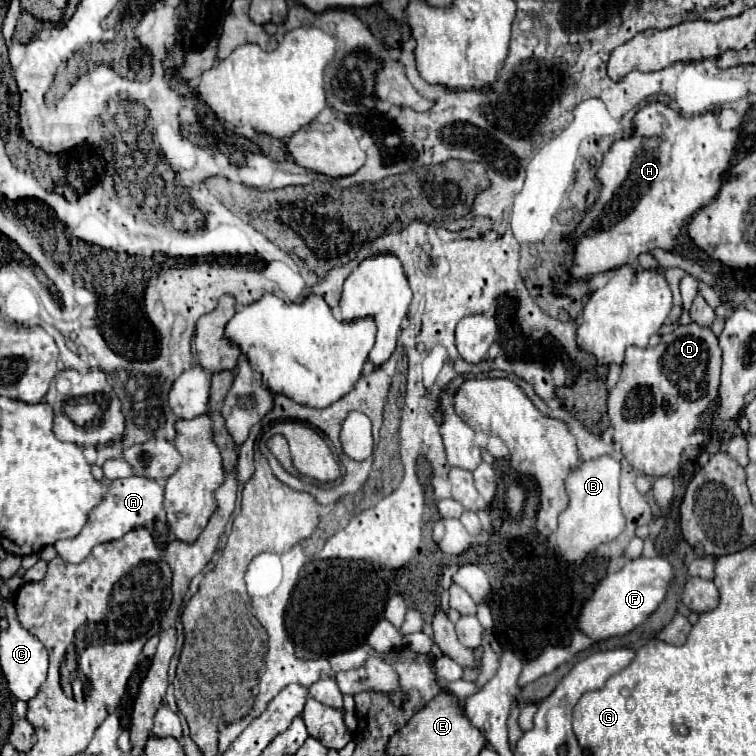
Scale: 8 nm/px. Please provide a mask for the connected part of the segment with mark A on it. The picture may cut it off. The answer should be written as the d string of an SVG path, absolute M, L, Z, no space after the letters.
M129 476L129 478L113 480L113 484L111 484L109 492L105 494L105 498L101 500L101 504L91 510L91 514L87 518L87 524L81 530L81 534L75 536L75 538L69 538L69 540L59 540L55 544L55 550L65 562L79 564L89 556L93 546L97 546L101 542L117 540L133 528L151 526L155 516L159 514L161 506L163 506L163 486L161 486L161 482L149 480L149 478L143 478L143 476Z

